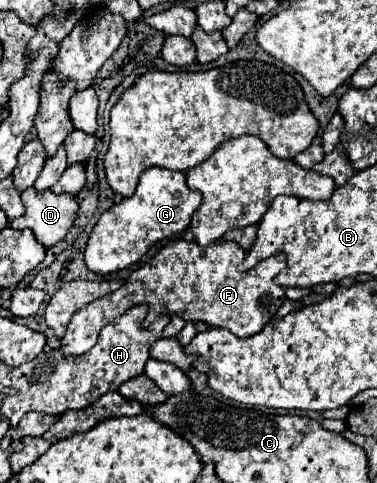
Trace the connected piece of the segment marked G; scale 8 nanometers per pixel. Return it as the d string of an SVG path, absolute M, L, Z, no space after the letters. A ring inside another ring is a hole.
M150 167L140 177L136 193L108 209L96 223L84 251L84 261L88 269L100 275L110 275L138 263L150 247L188 229L192 213L200 207L200 203L200 191L192 191L186 187L184 173Z

